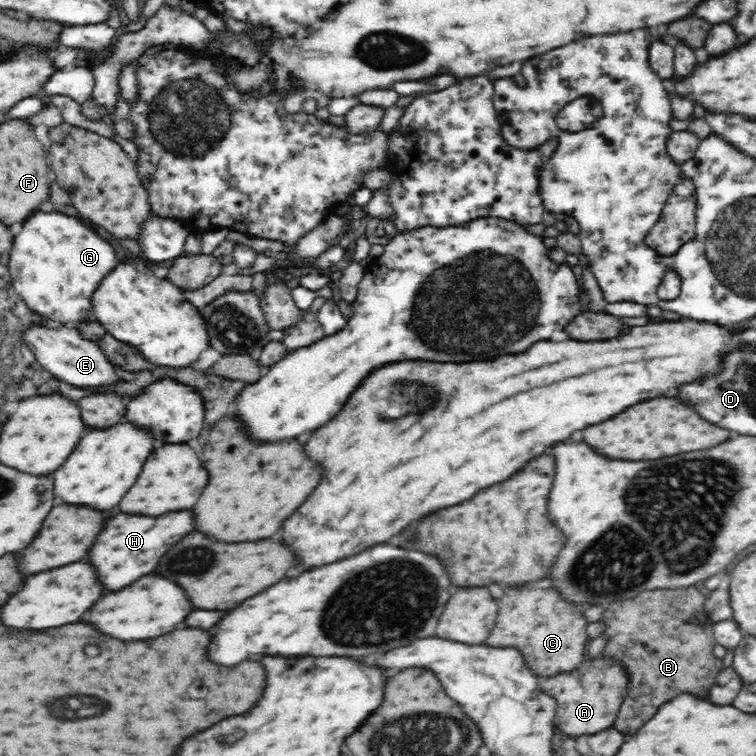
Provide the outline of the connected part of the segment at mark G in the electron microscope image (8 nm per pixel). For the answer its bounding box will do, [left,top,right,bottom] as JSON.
[9,212,116,322]

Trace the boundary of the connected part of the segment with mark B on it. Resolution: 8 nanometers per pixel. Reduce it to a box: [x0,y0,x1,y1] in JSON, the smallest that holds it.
[600,586,724,734]

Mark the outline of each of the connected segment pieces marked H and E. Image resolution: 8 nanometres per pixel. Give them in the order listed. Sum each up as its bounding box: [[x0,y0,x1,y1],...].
[[88,510,194,590],[23,325,122,388]]

